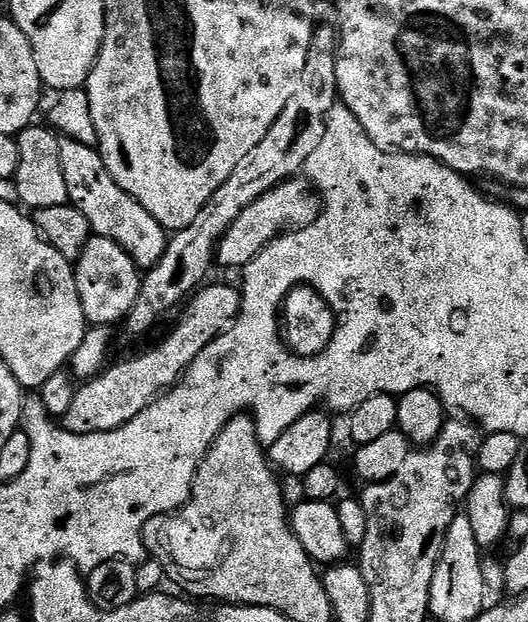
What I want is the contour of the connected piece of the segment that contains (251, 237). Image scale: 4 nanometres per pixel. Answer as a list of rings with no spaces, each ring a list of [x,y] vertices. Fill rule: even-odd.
[[[299,180],[282,182],[277,188],[261,196],[249,208],[245,208],[245,212],[241,212],[237,220],[233,220],[229,232],[225,232],[225,236],[219,241],[217,262],[220,267],[247,266],[280,234],[315,222],[321,213],[320,199],[302,181],[300,182]]]

